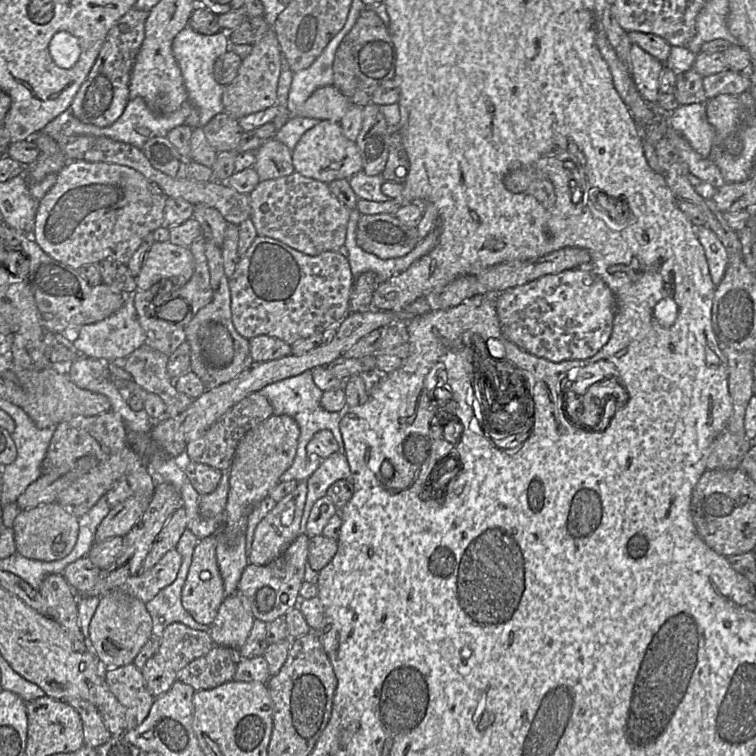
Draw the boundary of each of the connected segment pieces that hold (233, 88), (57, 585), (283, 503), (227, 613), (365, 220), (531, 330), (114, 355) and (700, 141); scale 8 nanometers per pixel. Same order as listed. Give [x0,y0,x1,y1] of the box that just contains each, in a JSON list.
[[222,27,281,119],[38,574,85,642],[248,481,307,564],[209,592,255,650],[357,214,420,260],[496,267,616,362],[72,295,145,362],[665,103,716,158]]

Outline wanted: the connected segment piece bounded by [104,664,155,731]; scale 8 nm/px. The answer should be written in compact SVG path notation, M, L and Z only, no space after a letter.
M133 664L107 668L107 685L124 708L126 731L138 727L149 715L155 698L145 687L141 670Z

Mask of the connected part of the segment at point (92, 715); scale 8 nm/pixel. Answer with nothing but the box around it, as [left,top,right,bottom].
[64,698,112,747]

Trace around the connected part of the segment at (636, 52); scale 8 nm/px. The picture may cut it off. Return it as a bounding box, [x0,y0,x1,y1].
[629,43,664,104]

